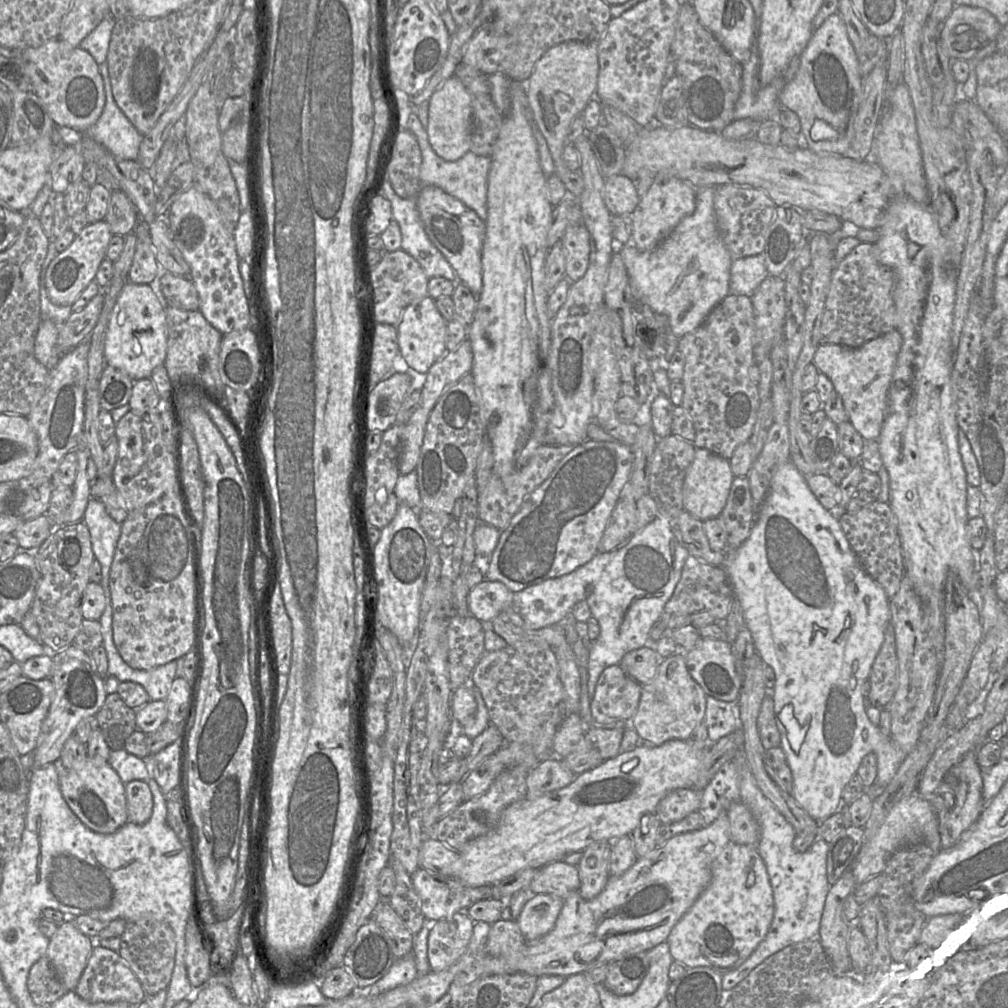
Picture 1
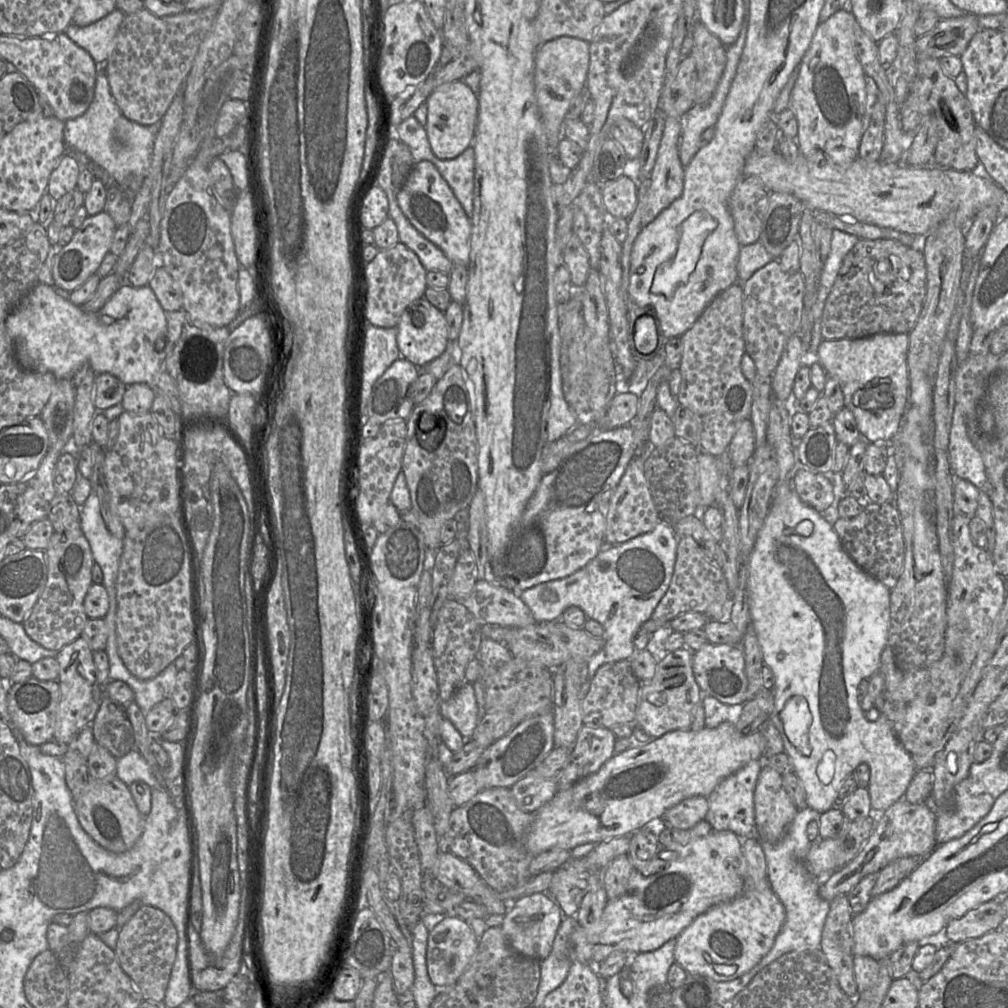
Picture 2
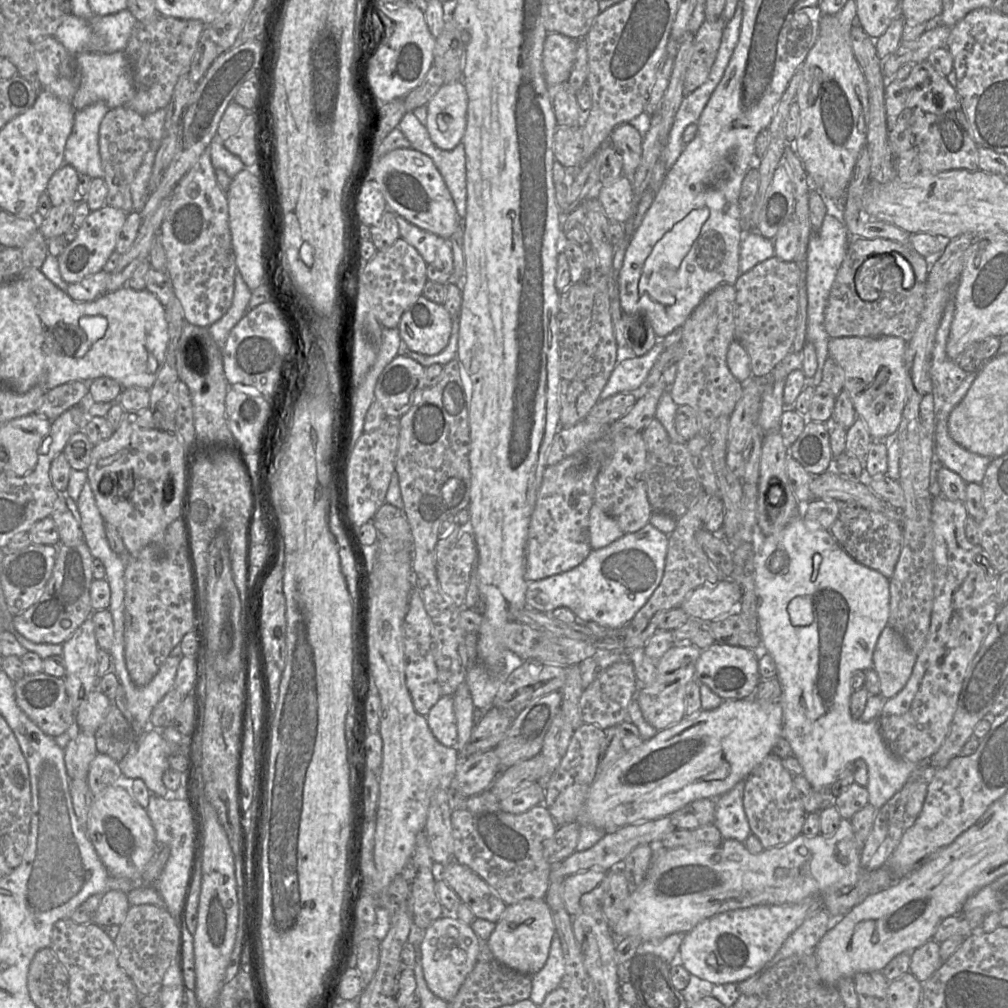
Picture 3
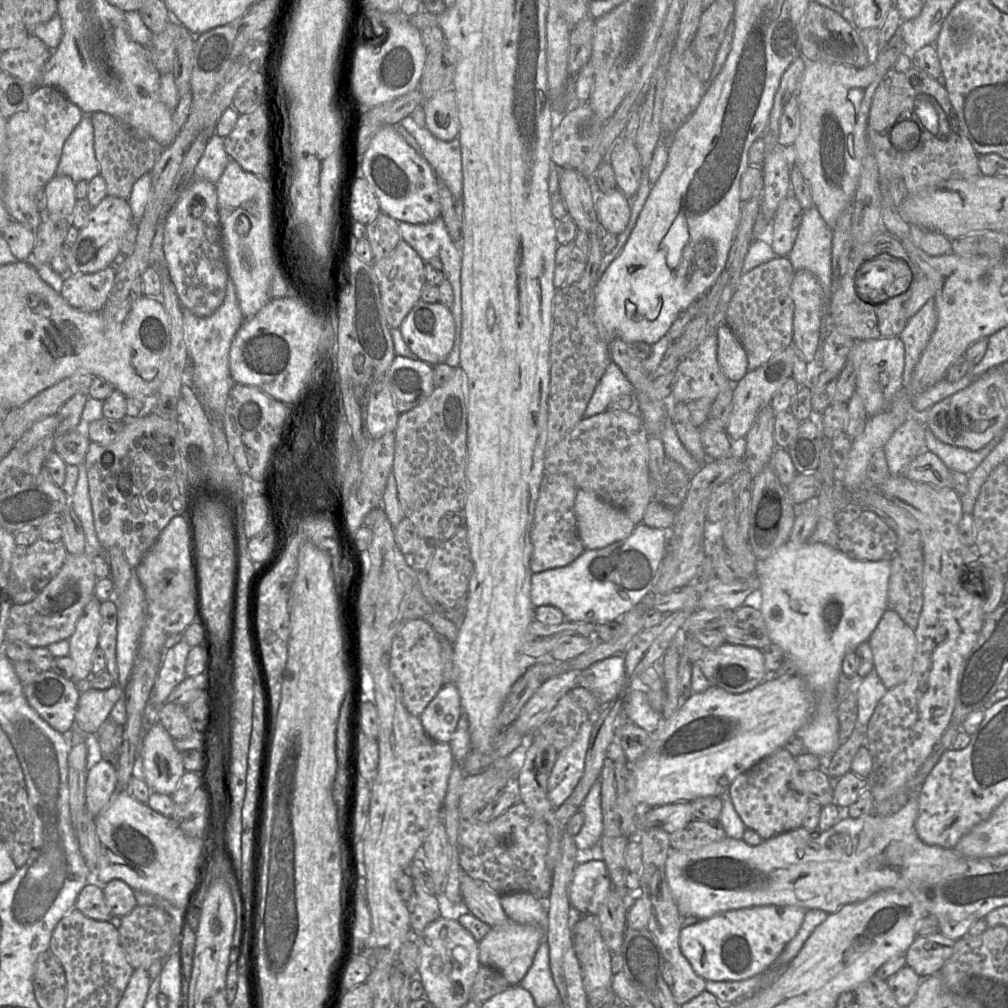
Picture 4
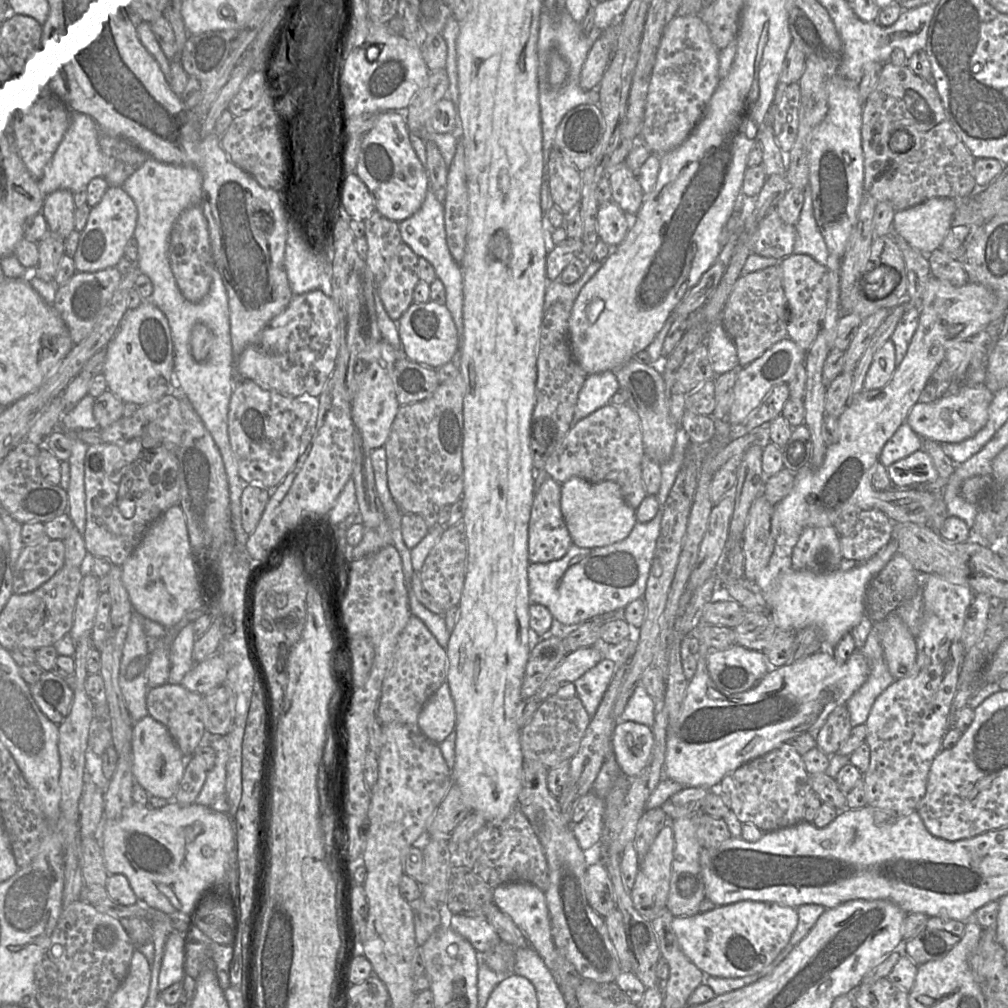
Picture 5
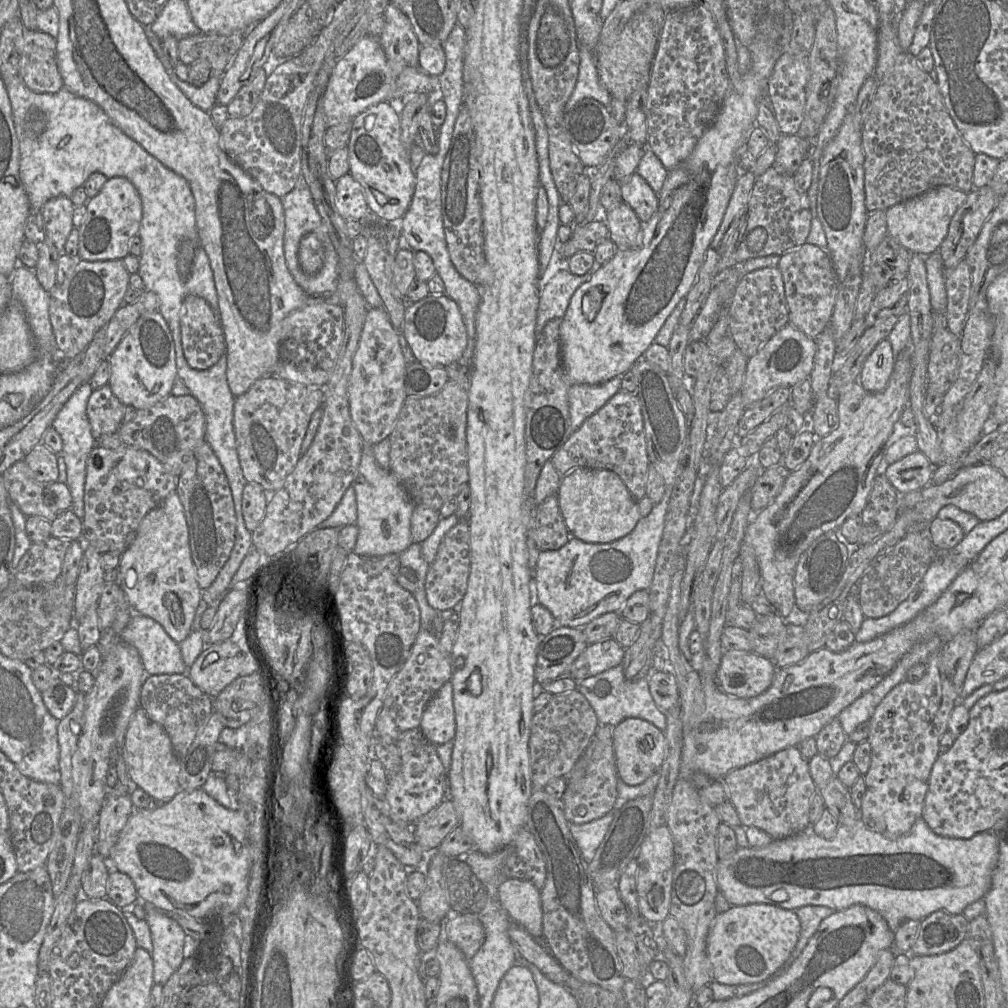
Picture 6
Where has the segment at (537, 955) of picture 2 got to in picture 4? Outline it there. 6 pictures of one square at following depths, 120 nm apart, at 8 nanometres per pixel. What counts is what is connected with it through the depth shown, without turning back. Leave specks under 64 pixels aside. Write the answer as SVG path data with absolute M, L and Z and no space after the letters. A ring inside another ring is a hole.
M511 920L492 927L478 943L479 962L498 970L512 985L519 985L533 963L540 943L545 939L545 931L535 925L519 924Z

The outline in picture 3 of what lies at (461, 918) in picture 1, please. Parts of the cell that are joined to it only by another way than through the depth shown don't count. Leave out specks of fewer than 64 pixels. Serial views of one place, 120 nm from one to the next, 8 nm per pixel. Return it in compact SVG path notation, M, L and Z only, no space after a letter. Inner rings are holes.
M445 913L426 928L419 945L423 975L428 988L439 998L450 1003L474 968L481 941L471 926L460 921L454 913Z

